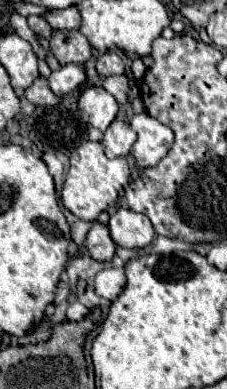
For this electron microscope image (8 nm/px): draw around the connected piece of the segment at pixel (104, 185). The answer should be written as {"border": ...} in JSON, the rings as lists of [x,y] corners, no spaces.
{"border":[[[85,141],[71,153],[71,167],[61,193],[63,205],[83,221],[97,221],[101,211],[109,211],[111,207],[115,207],[123,183],[129,185],[129,179],[129,165],[123,157],[107,159],[103,153],[103,143]]]}

